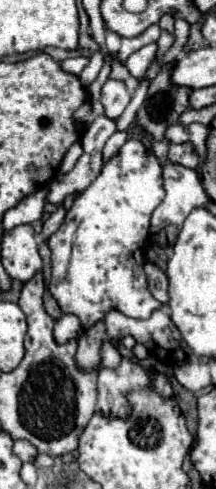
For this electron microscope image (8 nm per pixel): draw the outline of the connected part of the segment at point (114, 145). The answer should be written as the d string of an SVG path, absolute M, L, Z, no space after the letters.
M120 130L114 132L114 134L108 138L108 142L106 142L104 150L102 150L102 154L104 154L104 162L106 162L110 156L114 156L126 140L128 140L128 132L120 132Z

